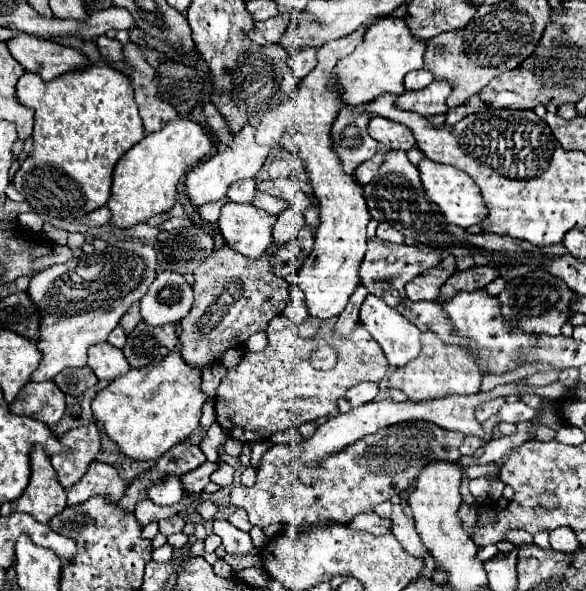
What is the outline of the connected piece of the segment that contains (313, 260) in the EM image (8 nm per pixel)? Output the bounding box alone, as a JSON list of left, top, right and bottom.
[291,20,375,320]

